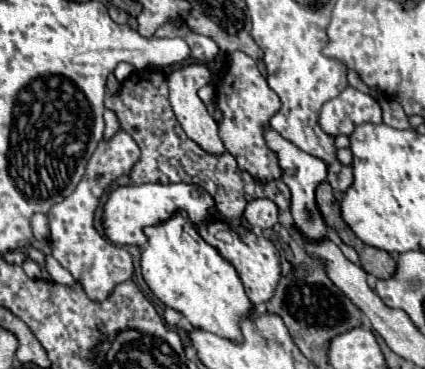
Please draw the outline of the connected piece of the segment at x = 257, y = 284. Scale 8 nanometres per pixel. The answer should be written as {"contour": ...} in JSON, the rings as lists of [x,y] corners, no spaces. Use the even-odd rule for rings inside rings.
{"contour":[[[212,219],[204,222],[204,225],[197,226],[198,233],[202,235],[204,241],[208,241],[212,247],[218,249],[218,253],[234,265],[236,273],[240,275],[240,281],[244,283],[244,289],[246,289],[246,295],[248,299],[258,307],[258,305],[264,305],[276,285],[278,285],[278,279],[280,279],[280,257],[278,257],[278,251],[276,247],[264,239],[264,237],[256,237],[254,233],[250,233],[250,243],[244,243],[238,235],[238,231],[230,229],[230,225],[226,225],[225,221]]]}

